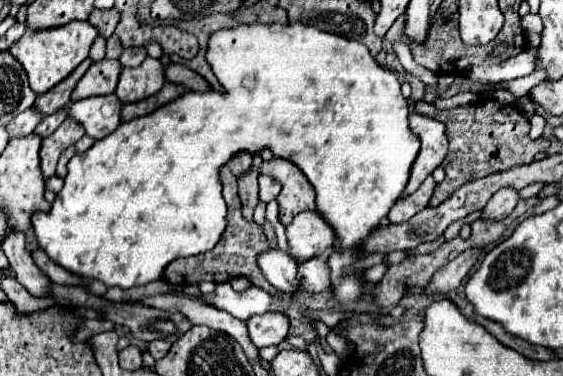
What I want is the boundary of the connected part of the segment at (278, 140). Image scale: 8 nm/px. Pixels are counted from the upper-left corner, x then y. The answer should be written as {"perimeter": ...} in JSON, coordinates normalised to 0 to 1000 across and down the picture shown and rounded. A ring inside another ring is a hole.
{"perimeter":[[[446,66],[446,72],[414,72],[407,82],[389,82],[378,88],[371,104],[371,130],[368,130],[368,162],[378,178],[382,199],[389,205],[389,221],[396,221],[403,253],[396,258],[385,242],[368,242],[368,247],[332,247],[332,258],[318,258],[318,269],[304,269],[282,290],[275,290],[265,306],[243,311],[240,322],[226,322],[215,327],[211,343],[176,375],[169,375],[169,386],[162,396],[155,396],[144,412],[133,412],[123,434],[123,460],[115,471],[115,492],[112,503],[101,513],[94,545],[87,561],[66,561],[55,577],[55,598],[62,609],[66,625],[66,646],[69,657],[87,678],[91,694],[98,694],[101,705],[108,705],[112,715],[119,715],[130,731],[140,731],[144,742],[158,742],[158,747],[179,747],[190,763],[215,763],[215,769],[233,769],[243,758],[261,758],[275,742],[282,742],[290,731],[290,715],[297,699],[304,699],[307,689],[318,684],[343,684],[353,673],[364,673],[371,662],[378,662],[400,609],[400,535],[393,519],[393,481],[389,481],[389,444],[400,439],[407,428],[410,412],[417,412],[428,396],[442,396],[446,407],[464,402],[467,391],[478,391],[485,402],[488,418],[503,418],[520,428],[549,476],[549,487],[556,492],[560,513],[563,513],[563,566],[588,598],[595,636],[602,646],[602,657],[584,678],[581,705],[588,715],[588,774],[591,774],[591,795],[599,806],[616,806],[616,801],[641,801],[645,790],[645,763],[652,758],[648,747],[648,715],[645,721],[631,721],[631,705],[638,694],[645,694],[652,684],[652,673],[641,662],[641,646],[677,604],[677,582],[687,577],[691,556],[698,551],[698,540],[709,529],[709,519],[716,513],[716,503],[723,497],[726,465],[730,465],[730,444],[741,423],[748,375],[744,364],[730,348],[723,306],[726,306],[726,279],[723,263],[712,253],[712,226],[702,205],[698,189],[677,178],[648,130],[645,114],[634,109],[616,109],[609,98],[595,98],[588,88],[574,88],[542,66]],[[449,199],[453,205],[453,231],[439,237],[432,226],[432,210]]]}

